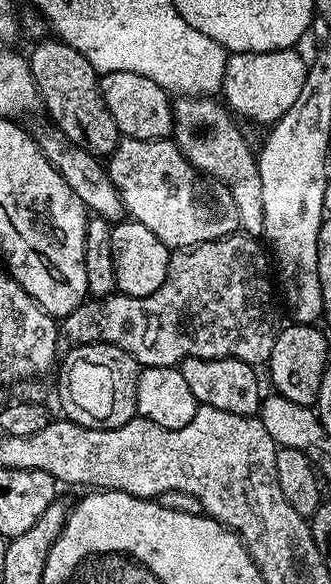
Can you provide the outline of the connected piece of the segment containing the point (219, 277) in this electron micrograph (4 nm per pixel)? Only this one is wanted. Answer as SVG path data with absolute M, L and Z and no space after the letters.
M232 235L230 237L223 237L220 241L206 241L190 249L172 252L169 271L165 275L165 283L161 283L161 287L157 287L157 291L153 291L153 295L145 295L144 297L124 297L122 295L116 295L108 298L100 305L91 303L91 306L88 304L86 307L77 308L68 317L62 318L62 336L66 340L68 337L71 340L70 344L72 346L94 345L99 342L115 345L119 349L124 349L133 360L139 362L140 366L143 367L149 365L156 365L157 367L169 365L175 367L185 357L235 357L239 361L249 362L252 367L259 367L262 361L263 364L270 362L277 332L277 324L275 325L275 297L277 301L277 293L271 290L271 277L273 281L273 273L272 270L271 273L267 270L268 254L265 252L264 246L262 244L259 246L255 241L258 240L251 235Z

